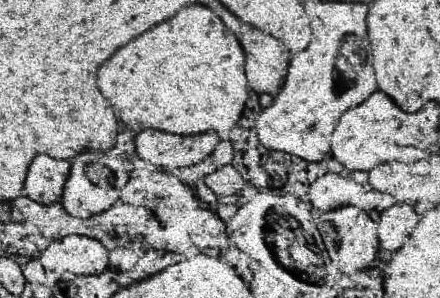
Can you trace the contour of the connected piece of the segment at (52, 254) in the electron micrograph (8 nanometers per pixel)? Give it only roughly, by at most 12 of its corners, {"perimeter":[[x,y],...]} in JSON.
{"perimeter":[[69,234],[47,246],[47,280],[101,274],[105,246]]}

